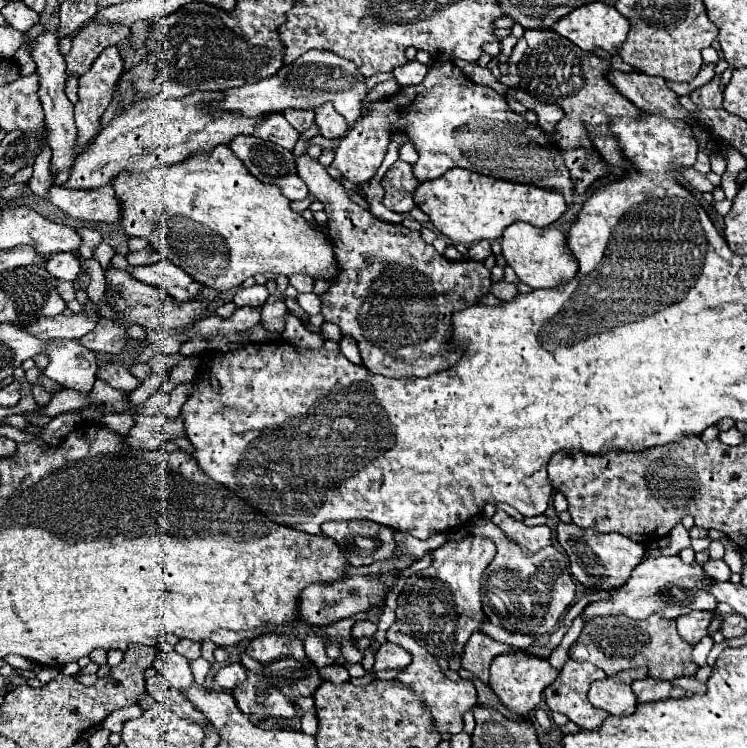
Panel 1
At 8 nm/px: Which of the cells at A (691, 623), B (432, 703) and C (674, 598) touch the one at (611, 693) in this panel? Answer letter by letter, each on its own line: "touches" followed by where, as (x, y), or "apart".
A: apart
B: apart
C: apart

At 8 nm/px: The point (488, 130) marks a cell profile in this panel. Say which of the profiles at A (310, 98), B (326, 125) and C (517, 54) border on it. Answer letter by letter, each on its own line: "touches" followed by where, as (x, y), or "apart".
A: touches (355, 121)
B: touches (344, 135)
C: apart

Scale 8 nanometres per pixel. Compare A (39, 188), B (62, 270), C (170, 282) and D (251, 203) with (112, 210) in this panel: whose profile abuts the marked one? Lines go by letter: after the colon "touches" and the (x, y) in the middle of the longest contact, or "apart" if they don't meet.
A: touches (47, 191)
B: apart
C: apart
D: touches (117, 200)

